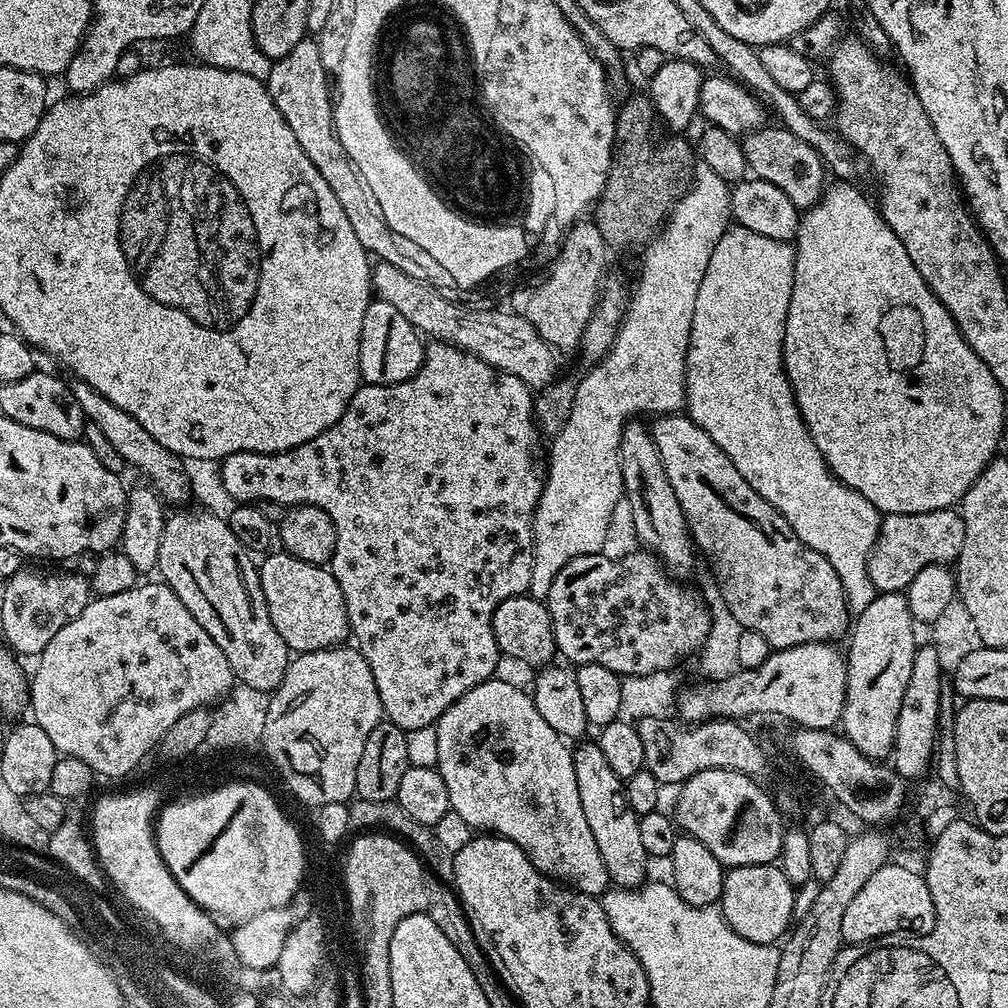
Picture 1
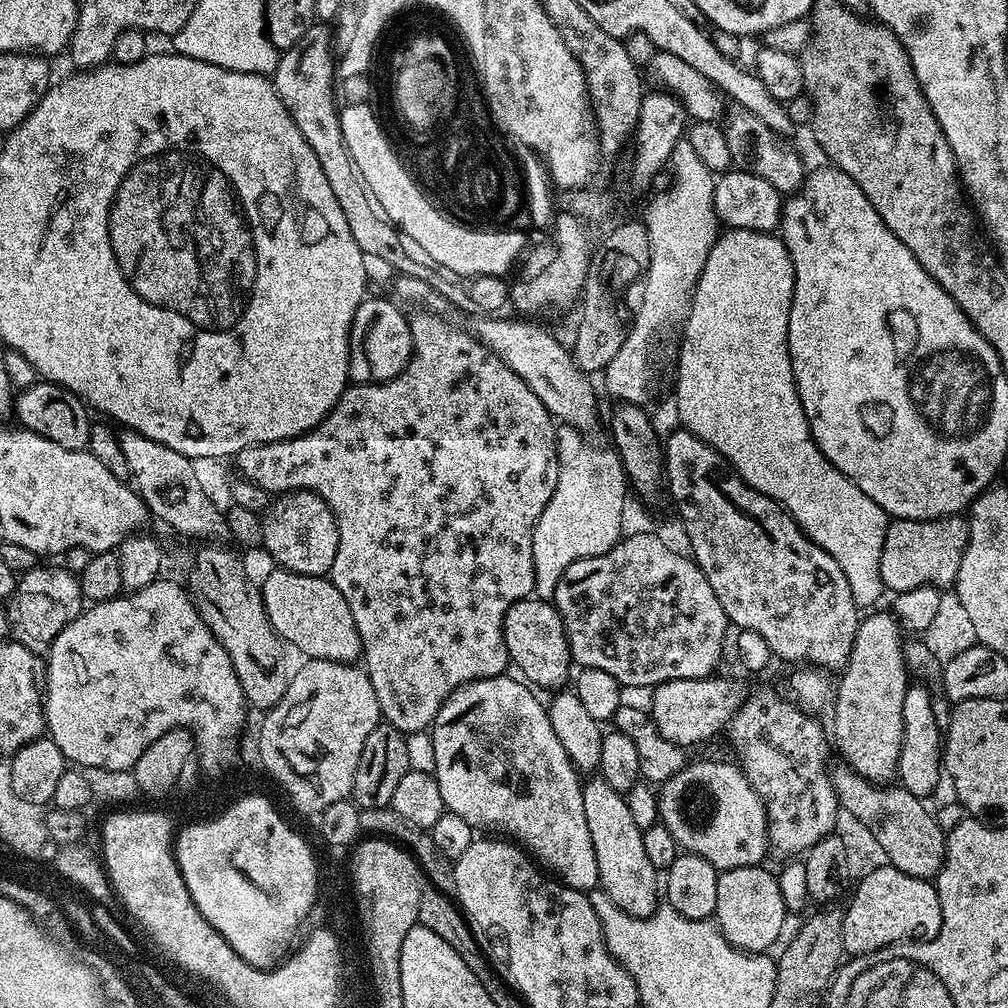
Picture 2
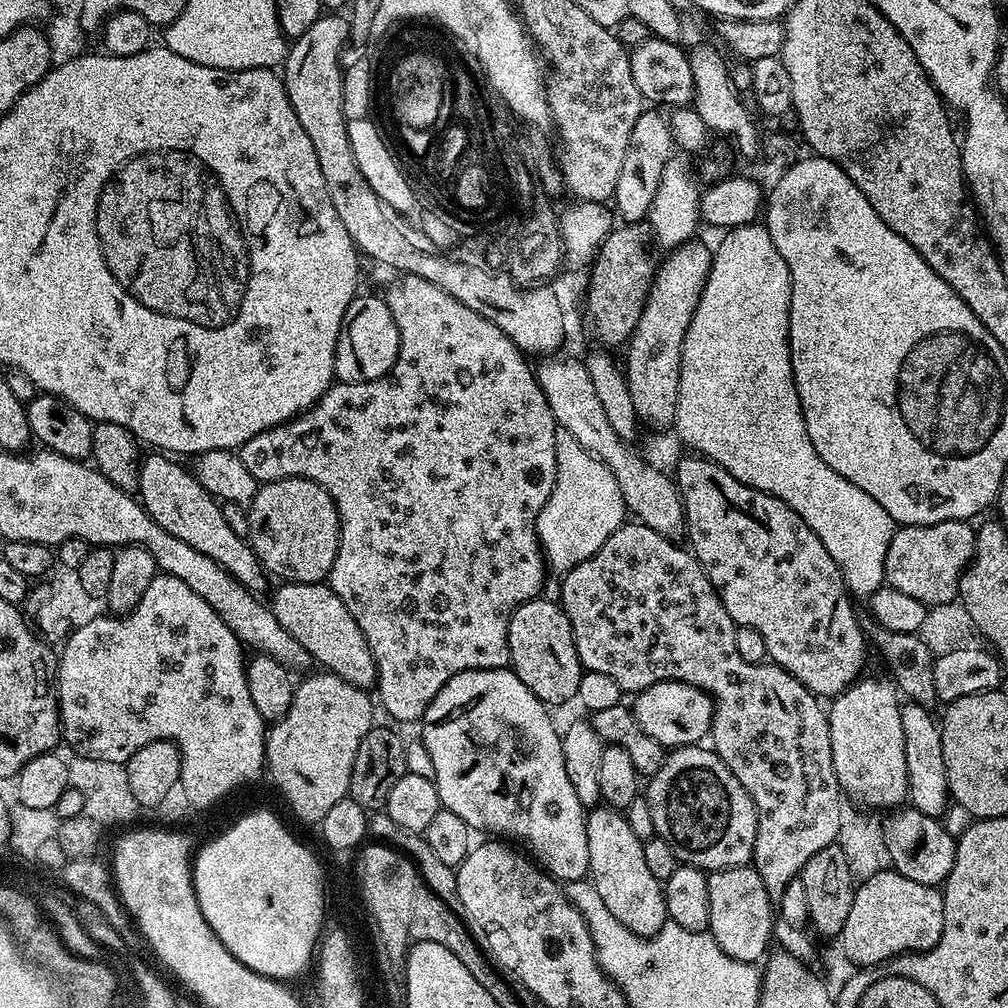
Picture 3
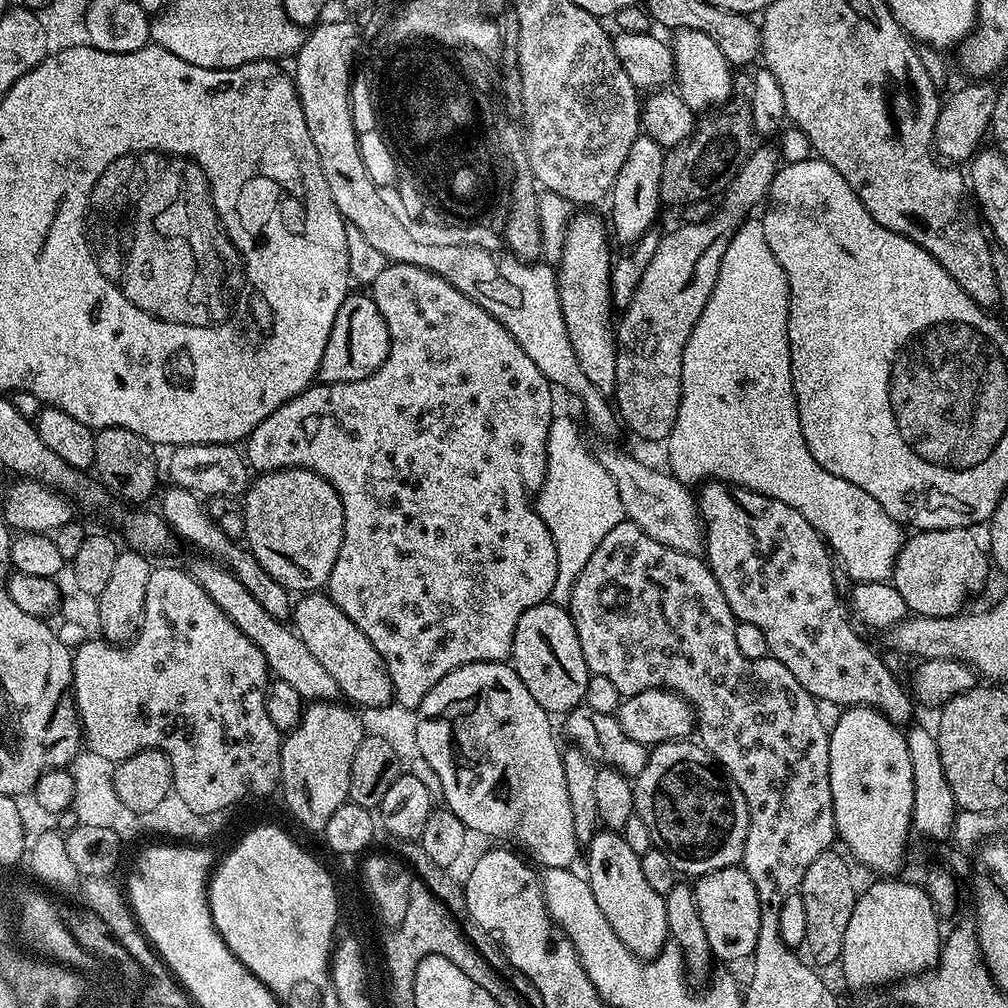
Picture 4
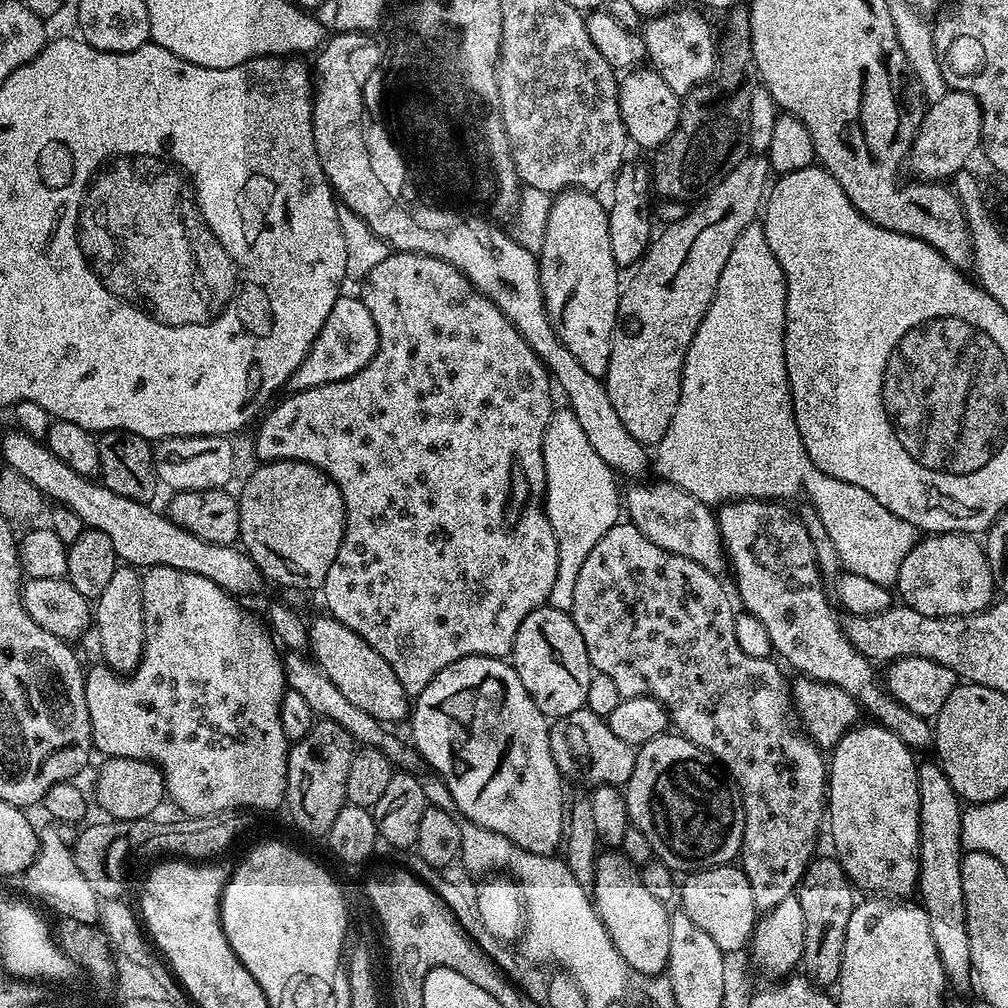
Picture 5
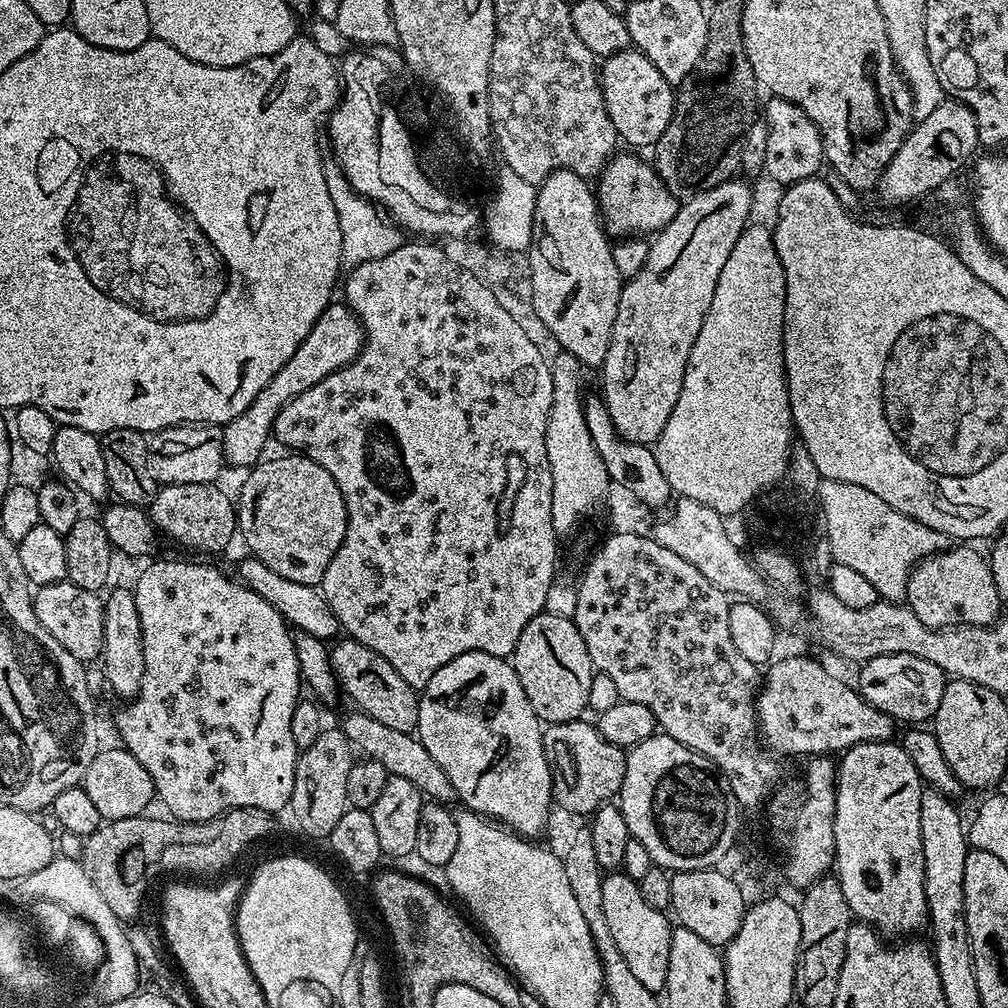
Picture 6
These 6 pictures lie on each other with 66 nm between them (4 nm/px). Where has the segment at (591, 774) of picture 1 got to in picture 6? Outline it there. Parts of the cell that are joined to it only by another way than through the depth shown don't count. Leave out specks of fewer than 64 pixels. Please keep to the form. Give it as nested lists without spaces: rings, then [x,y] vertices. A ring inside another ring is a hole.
[[[612,870],[605,875],[602,882],[602,910],[606,913],[610,934],[614,942],[618,942],[618,950],[622,958],[626,958],[626,966],[630,966],[634,978],[638,978],[646,990],[663,993],[670,966],[673,929],[673,925],[668,924],[669,917],[661,909],[650,906],[646,898],[642,898],[639,883],[631,880],[623,870]]]

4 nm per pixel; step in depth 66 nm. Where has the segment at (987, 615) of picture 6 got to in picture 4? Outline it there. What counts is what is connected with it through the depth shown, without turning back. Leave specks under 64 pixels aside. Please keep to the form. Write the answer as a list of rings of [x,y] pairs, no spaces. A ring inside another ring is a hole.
[[[939,528],[938,530],[916,530],[905,539],[900,548],[898,558],[894,562],[894,570],[890,582],[902,594],[909,613],[917,616],[955,616],[965,611],[964,603],[975,592],[984,588],[990,572],[990,556],[985,545],[976,537],[971,528]]]

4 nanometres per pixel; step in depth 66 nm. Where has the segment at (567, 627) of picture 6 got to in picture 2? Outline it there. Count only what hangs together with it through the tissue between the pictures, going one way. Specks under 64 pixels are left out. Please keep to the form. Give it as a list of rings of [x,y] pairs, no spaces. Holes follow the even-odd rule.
[[[537,598],[514,602],[510,610],[506,610],[504,641],[509,661],[522,668],[529,685],[537,689],[560,690],[567,685],[564,684],[567,680],[569,683],[574,672],[574,661],[568,635],[555,603]]]

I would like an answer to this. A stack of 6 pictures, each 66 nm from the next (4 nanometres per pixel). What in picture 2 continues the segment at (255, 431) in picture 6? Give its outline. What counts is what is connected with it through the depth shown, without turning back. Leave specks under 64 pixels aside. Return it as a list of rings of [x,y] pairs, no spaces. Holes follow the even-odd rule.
[[[370,296],[360,303],[355,311],[348,351],[348,374],[353,383],[378,384],[392,380],[412,357],[409,317],[404,316],[395,301],[392,302]]]

